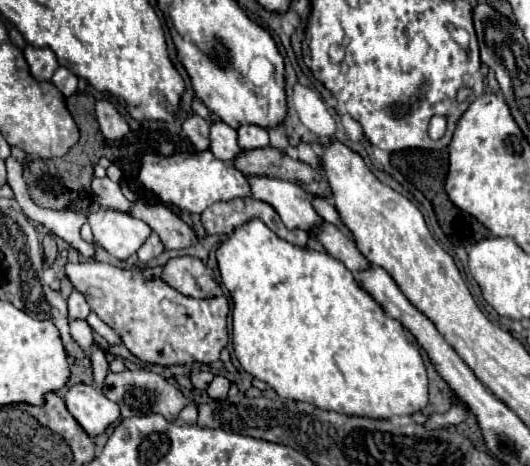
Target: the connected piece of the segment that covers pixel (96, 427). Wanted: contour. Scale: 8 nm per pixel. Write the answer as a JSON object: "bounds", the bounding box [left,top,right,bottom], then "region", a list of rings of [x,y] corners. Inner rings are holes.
{"bounds":[64,384,120,436],"region":[[[74,384],[64,396],[68,412],[88,432],[88,436],[102,434],[112,422],[120,418],[120,408],[108,400],[100,388],[88,384]]]}

